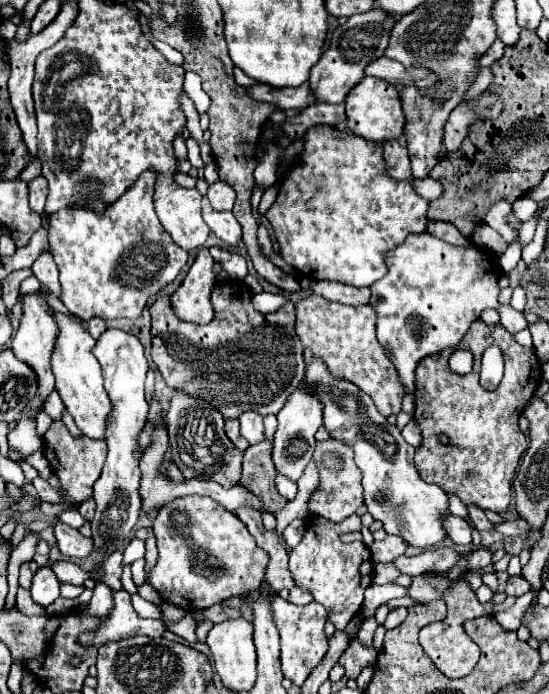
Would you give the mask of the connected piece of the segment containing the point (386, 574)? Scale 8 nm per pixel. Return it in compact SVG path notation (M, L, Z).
M375 563L373 565L373 583L375 585L383 585L383 583L391 583L399 577L401 573L391 565L391 563Z

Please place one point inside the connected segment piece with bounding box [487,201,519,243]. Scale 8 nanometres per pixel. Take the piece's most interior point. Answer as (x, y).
(496, 216)

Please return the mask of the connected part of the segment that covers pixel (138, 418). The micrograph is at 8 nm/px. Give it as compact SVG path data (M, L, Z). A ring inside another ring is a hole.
M107 329L97 339L91 353L101 363L105 391L111 399L111 413L107 417L107 427L105 427L107 459L105 459L101 477L93 485L93 499L97 503L97 509L95 509L91 527L93 527L95 549L105 549L107 553L111 553L113 549L121 547L123 539L127 539L127 535L135 529L135 523L141 511L139 461L141 461L143 449L139 447L139 433L143 431L147 423L147 413L149 413L149 405L143 393L149 365L143 355L143 345L139 343L139 339L121 329Z

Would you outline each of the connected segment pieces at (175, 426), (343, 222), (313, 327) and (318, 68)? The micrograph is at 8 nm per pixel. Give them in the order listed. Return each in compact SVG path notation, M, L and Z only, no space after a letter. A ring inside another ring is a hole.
M175 393L167 417L169 417L169 443L173 449L173 461L181 469L185 479L199 481L211 479L225 489L239 483L243 453L225 435L223 415L215 407L207 405L205 401L187 397L183 393Z
M317 125L305 133L305 147L299 155L299 163L281 181L281 191L267 211L267 219L279 243L281 259L305 273L305 277L313 281L331 279L355 287L371 287L387 273L383 255L407 235L427 231L427 209L429 201L413 191L411 181L387 177L381 143L367 141L329 125Z
M319 295L301 299L295 305L295 331L303 347L311 349L313 357L321 359L333 373L333 377L347 379L355 383L363 393L367 393L381 415L397 415L401 411L403 385L399 385L399 375L395 373L395 367L391 365L389 357L383 353L383 347L375 337L375 311L369 305L351 307L327 301Z
M367 11L363 15L353 15L345 25L339 25L333 31L327 51L321 55L319 63L311 69L309 89L315 97L315 103L343 103L347 93L361 81L365 67L383 57L383 51L389 43L389 33L395 25L395 17L383 17L383 13Z

